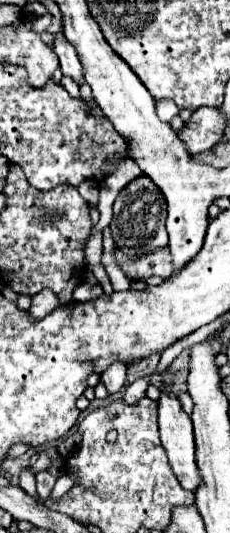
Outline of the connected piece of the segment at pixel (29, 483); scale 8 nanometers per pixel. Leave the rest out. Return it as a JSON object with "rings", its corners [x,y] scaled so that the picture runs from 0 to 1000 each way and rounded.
{"rings":[[[100,878],[91,882],[91,889],[83,889],[83,912],[135,931],[143,927],[143,934],[161,934],[161,927],[152,927],[152,889],[135,886],[135,878]]]}

